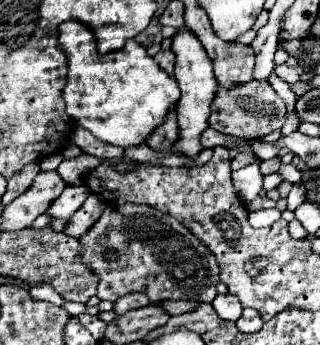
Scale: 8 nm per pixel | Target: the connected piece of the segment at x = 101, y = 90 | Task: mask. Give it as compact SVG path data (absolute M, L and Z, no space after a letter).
M70 20L58 26L58 48L68 58L68 76L62 90L66 114L108 144L120 148L142 144L162 124L166 108L172 108L180 96L176 80L162 72L135 39L126 40L120 50L101 55L94 32L86 24Z

